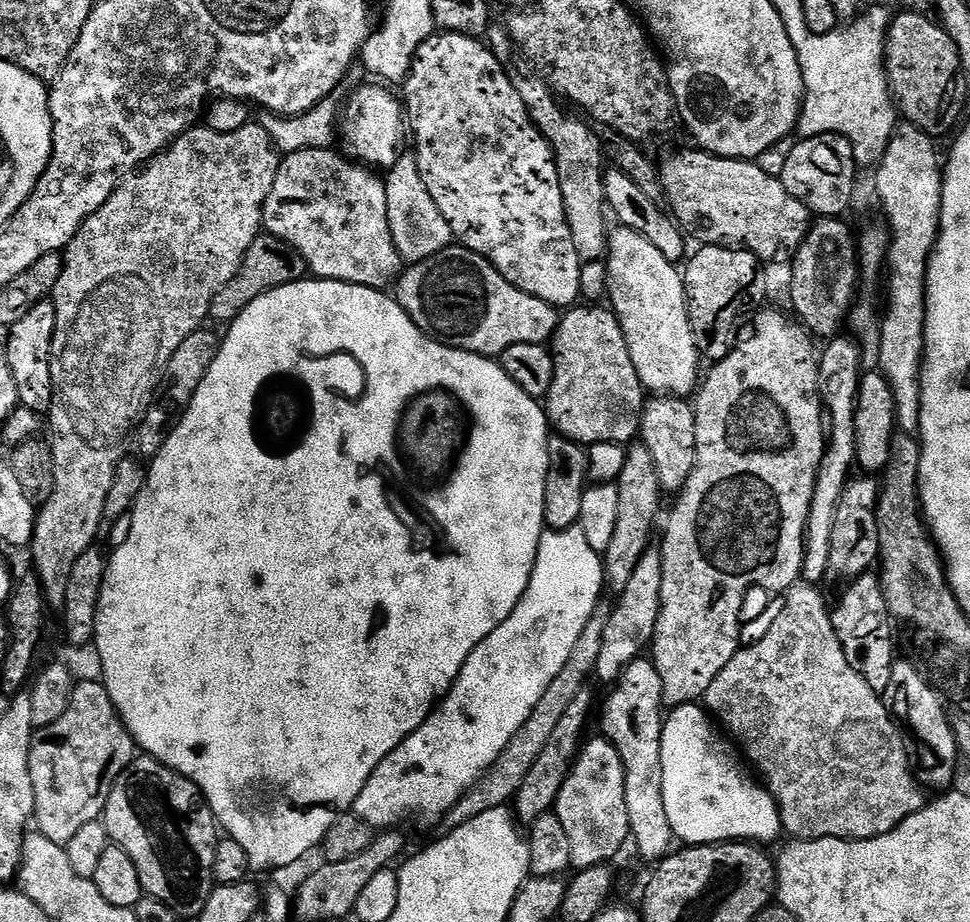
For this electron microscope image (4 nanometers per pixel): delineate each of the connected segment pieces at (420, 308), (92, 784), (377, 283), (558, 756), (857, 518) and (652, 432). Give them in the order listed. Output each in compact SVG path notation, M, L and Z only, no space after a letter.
M463 246L443 248L399 273L394 299L419 332L459 352L498 358L510 346L549 341L558 323L557 309L505 284L495 271L484 273L483 267L476 253Z
M73 687L72 696L68 699L68 705L62 718L58 718L58 722L39 729L28 746L28 770L32 783L34 824L40 827L41 834L50 843L59 844L59 846L68 844L70 838L74 837L82 826L101 819L106 799L104 775L111 770L112 763L116 760L116 732L112 729L114 709L107 692L99 687L96 688Z
M308 150L303 154L297 155L295 158L284 158L279 161L276 177L272 180L272 188L268 191L268 196L264 200L264 211L262 213L262 228L265 233L273 241L279 242L281 245L289 244L302 259L308 263L308 268L313 277L322 280L337 280L338 282L346 282L347 284L357 284L358 286L366 286L367 288L387 289L397 279L398 273L401 271L402 262L397 256L395 248L392 245L392 235L390 234L390 224L388 215L386 214L386 190L384 189L385 181L375 176L375 171L369 170L358 162L349 162L347 159L339 160L332 153L332 150Z
M585 686L580 688L577 694L574 694L574 698L570 700L570 705L566 707L551 734L550 740L546 742L542 754L538 754L530 774L526 774L524 785L516 792L514 816L517 821L525 820L525 825L531 826L538 817L553 811L558 794L572 770L573 763L578 755L578 749L582 744L580 734L592 706L592 694L589 690L590 688Z
M875 479L856 480L845 483L840 498L836 502L836 513L830 518L828 529L828 558L826 572L836 580L851 582L858 576L863 576L868 568L877 561L880 555L878 530L876 529L876 501L878 499L878 484Z
M663 394L645 399L640 413L638 440L648 447L648 456L652 459L651 471L658 478L660 487L665 493L679 493L688 480L693 465L696 464L695 440L692 437L695 428L694 408L687 399Z

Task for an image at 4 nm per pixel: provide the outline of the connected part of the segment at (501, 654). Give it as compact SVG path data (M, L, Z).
M579 527L545 531L536 547L532 577L528 579L526 590L510 618L499 624L472 651L458 678L452 683L452 689L435 705L432 715L422 727L407 736L373 770L366 786L362 788L362 794L355 799L352 814L373 830L391 829L396 820L410 815L428 824L439 823L466 789L476 784L481 774L498 758L498 754L506 750L506 742L510 742L510 738L530 717L550 682L562 674L562 666L566 666L574 650L574 642L578 642L582 630L597 613L600 588L604 587L602 556L586 544L586 537Z

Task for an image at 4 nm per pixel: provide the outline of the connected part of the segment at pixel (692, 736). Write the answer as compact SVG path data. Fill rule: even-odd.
M696 702L682 704L673 707L669 712L672 713L669 716L667 713L660 730L658 775L660 794L673 837L684 846L703 846L729 842L760 842L756 840L772 840L776 835L781 835L780 809L768 791L760 786L755 788L752 784L740 784L736 776L730 777L728 784L722 777L716 776L715 754L708 748L700 748L701 705Z

